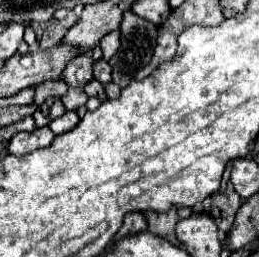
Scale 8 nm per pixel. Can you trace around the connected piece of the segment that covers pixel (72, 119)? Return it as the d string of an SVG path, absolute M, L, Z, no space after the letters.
M67 111L67 113L65 113L65 115L61 115L59 119L51 121L51 123L49 123L49 129L51 129L55 135L63 135L63 133L67 133L67 131L75 129L75 127L77 127L77 123L79 123L77 113L75 113L75 111Z

